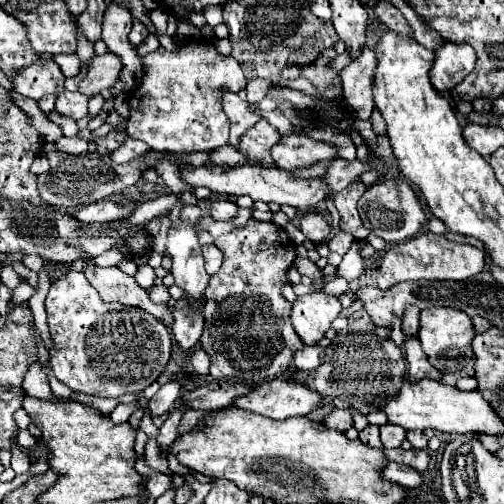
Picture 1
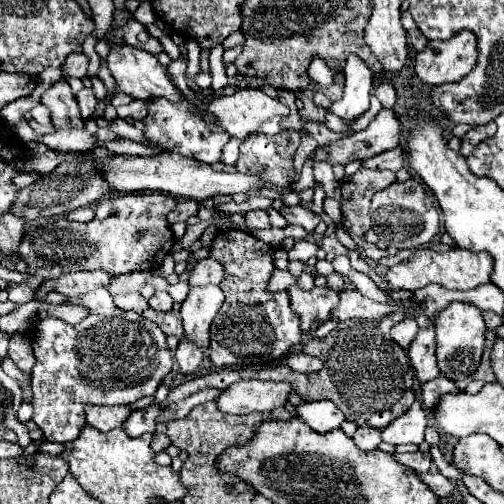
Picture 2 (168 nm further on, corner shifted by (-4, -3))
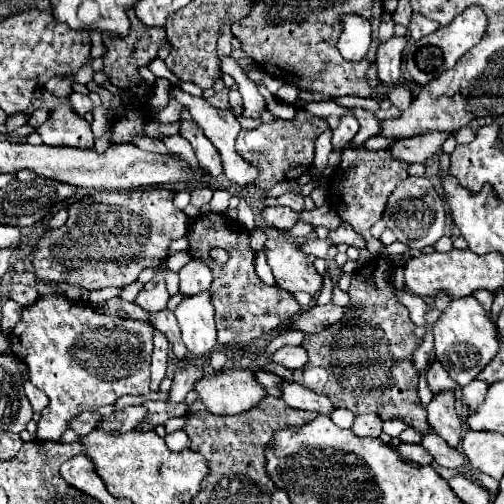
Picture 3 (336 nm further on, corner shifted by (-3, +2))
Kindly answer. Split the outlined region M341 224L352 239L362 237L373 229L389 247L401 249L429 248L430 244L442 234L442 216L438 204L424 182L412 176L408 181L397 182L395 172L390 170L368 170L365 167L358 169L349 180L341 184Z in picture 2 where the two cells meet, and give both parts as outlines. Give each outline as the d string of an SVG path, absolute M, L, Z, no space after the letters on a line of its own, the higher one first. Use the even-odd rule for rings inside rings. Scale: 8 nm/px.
M358 169L349 180L341 184L341 224L352 239L362 237L372 228L370 205L373 195L397 182L390 170Z
M412 176L408 181L394 182L373 195L370 205L372 228L389 247L401 249L429 248L442 234L442 216L438 204L424 182Z

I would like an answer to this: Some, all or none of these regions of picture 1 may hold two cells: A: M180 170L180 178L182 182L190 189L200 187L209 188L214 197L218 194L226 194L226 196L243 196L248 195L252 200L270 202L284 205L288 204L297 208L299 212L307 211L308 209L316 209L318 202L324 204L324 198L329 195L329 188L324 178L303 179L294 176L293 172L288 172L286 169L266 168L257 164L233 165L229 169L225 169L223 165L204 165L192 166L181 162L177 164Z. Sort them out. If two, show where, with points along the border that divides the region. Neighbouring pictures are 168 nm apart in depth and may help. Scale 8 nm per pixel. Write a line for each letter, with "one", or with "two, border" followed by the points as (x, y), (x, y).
A: one

